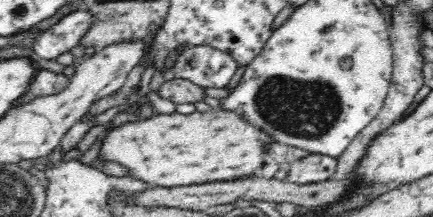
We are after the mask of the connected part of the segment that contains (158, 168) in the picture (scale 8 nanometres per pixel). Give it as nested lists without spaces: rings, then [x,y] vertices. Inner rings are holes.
[[[215,110],[215,112],[193,112],[193,114],[159,114],[149,120],[129,122],[119,128],[113,127],[104,133],[103,145],[99,149],[100,164],[113,160],[127,168],[131,168],[133,178],[145,180],[153,186],[189,186],[189,184],[203,184],[203,182],[221,182],[221,180],[235,180],[245,178],[255,172],[255,168],[263,166],[265,146],[271,144],[273,138],[263,134],[259,128],[243,120],[233,110]]]

